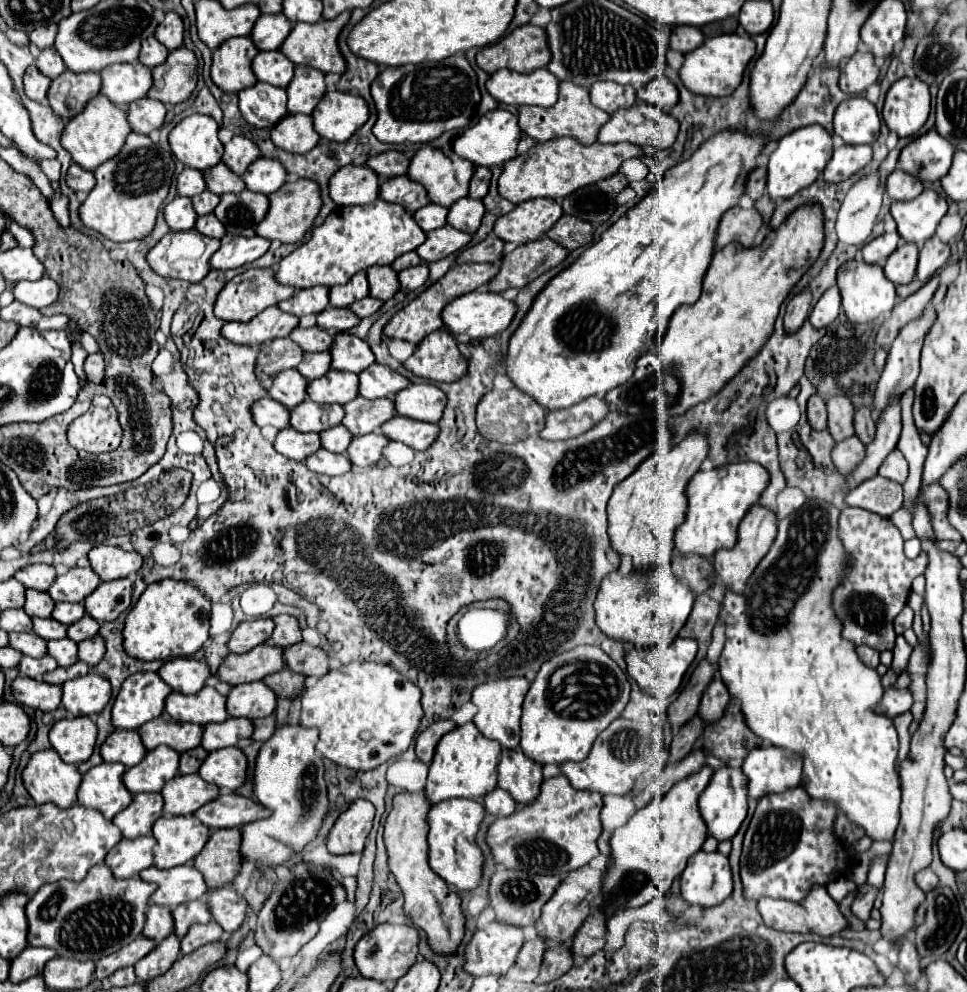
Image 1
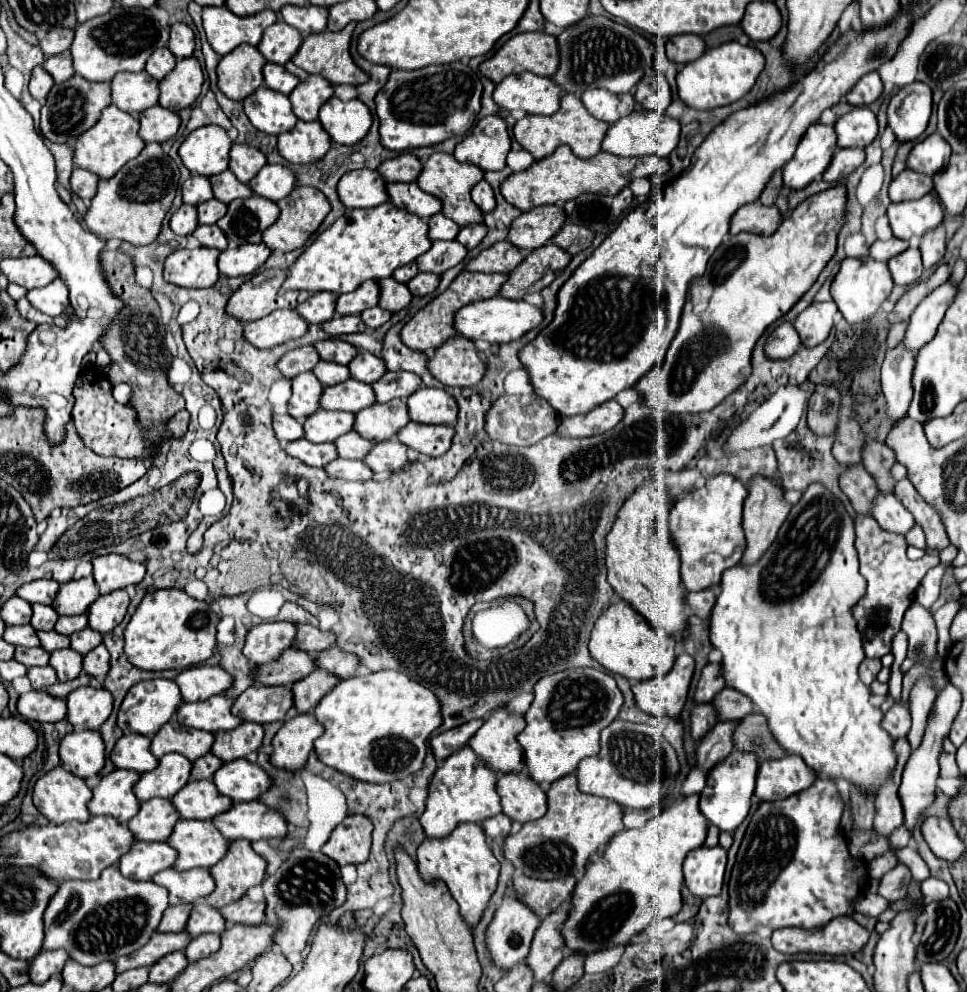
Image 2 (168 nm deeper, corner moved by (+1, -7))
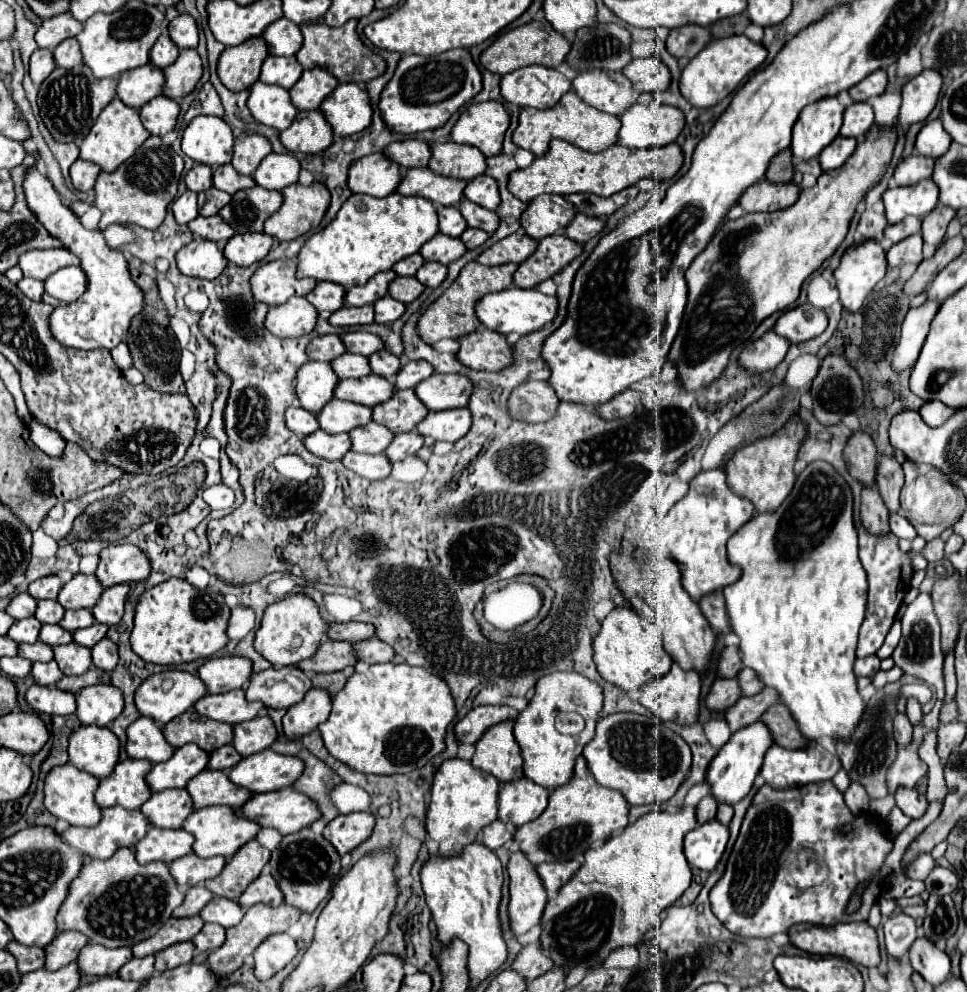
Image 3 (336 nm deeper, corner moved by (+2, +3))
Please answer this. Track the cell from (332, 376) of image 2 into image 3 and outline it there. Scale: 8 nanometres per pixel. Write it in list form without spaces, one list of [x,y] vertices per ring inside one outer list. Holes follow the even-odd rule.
[[[344,354],[344,356],[338,356],[336,360],[330,362],[332,364],[332,370],[334,374],[342,380],[342,378],[362,378],[362,376],[368,376],[370,374],[370,368],[368,368],[368,358],[360,356],[360,354]]]

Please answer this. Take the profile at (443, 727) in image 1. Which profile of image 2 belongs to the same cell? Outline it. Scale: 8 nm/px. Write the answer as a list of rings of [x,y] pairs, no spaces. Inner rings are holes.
[[[471,720],[463,726],[457,726],[457,728],[451,728],[447,732],[441,732],[439,736],[431,738],[431,748],[433,748],[433,754],[437,760],[445,760],[449,758],[453,752],[465,748],[471,740],[471,736],[483,726],[485,720]]]

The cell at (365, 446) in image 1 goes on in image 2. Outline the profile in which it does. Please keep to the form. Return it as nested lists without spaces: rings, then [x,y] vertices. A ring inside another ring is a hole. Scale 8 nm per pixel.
[[[397,438],[377,442],[369,456],[365,458],[365,462],[375,472],[401,470],[407,464],[407,448]]]

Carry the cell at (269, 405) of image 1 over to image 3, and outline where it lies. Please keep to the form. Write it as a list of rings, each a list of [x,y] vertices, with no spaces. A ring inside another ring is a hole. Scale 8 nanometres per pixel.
[[[290,406],[284,414],[284,420],[286,420],[286,428],[296,432],[296,436],[300,436],[300,438],[318,430],[316,416],[304,408],[298,408],[298,406]]]

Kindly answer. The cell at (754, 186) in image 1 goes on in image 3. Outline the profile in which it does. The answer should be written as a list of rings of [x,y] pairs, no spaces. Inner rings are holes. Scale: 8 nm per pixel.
[[[784,150],[776,154],[768,166],[766,180],[772,184],[788,184],[794,176],[794,166],[792,166],[792,152]]]

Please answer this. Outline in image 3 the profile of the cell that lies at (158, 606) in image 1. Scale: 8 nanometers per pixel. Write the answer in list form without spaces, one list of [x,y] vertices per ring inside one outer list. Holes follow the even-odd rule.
[[[170,578],[140,596],[130,644],[142,660],[152,664],[182,664],[198,658],[210,658],[228,642],[228,618],[230,608],[218,592],[210,592],[208,588],[198,590],[182,578]]]

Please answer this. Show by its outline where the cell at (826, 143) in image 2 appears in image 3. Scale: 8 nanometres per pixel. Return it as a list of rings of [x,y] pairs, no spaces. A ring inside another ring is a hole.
[[[820,100],[812,108],[800,112],[792,130],[792,154],[798,160],[810,160],[818,156],[836,136],[842,124],[844,106],[832,100]]]

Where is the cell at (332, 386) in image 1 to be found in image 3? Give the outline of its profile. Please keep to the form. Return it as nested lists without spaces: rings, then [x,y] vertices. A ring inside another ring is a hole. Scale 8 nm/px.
[[[368,374],[364,378],[340,380],[334,390],[334,396],[338,400],[348,400],[348,402],[364,404],[364,406],[376,406],[376,404],[388,400],[388,396],[392,396],[392,392],[394,392],[394,388],[386,378]]]

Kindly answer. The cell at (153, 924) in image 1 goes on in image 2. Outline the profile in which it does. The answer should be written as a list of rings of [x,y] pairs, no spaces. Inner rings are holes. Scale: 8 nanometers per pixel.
[[[179,904],[179,906],[169,906],[161,918],[159,932],[183,932],[189,920],[193,904]]]

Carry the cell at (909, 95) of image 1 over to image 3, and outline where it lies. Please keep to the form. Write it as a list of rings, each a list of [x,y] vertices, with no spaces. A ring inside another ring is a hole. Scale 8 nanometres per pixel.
[[[924,70],[918,76],[910,78],[902,86],[902,106],[898,112],[898,122],[902,126],[910,126],[914,122],[926,120],[926,116],[938,102],[940,88],[942,80],[938,72]]]

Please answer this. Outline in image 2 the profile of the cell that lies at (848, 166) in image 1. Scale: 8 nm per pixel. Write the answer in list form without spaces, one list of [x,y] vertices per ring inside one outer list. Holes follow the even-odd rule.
[[[837,150],[837,154],[833,156],[833,162],[829,164],[829,170],[825,170],[823,174],[823,180],[825,182],[839,182],[841,178],[849,176],[855,168],[859,168],[865,160],[865,152],[863,150]]]

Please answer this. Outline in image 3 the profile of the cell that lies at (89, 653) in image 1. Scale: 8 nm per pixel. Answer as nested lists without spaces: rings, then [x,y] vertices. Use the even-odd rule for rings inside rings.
[[[108,638],[100,640],[96,646],[92,646],[92,662],[100,670],[112,672],[112,668],[118,664],[118,646]]]

